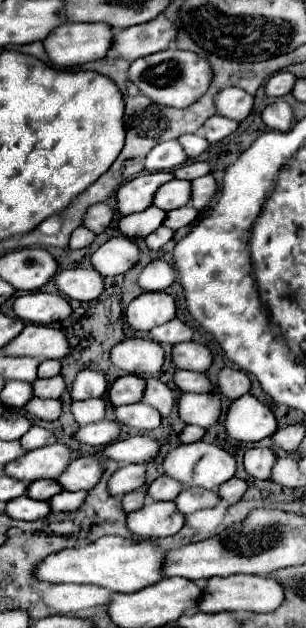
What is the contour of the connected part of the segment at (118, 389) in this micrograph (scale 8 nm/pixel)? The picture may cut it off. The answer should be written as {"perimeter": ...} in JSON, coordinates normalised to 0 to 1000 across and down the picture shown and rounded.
{"perimeter":[[[399,599],[359,615],[359,640],[373,646],[438,643],[464,637],[464,621],[477,621],[477,605],[458,599]]]}

